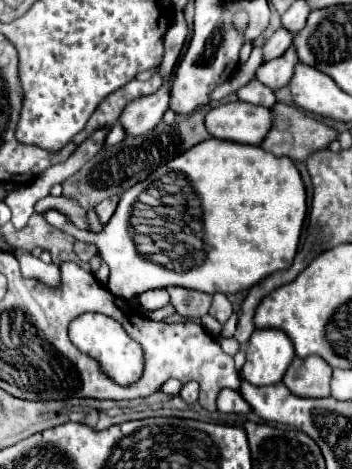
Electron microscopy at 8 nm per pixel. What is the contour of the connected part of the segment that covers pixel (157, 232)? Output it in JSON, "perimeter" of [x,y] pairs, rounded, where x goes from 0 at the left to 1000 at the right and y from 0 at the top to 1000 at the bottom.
{"perimeter":[[[594,294],[560,307],[560,316],[543,316],[537,324],[503,333],[480,350],[497,350],[497,367],[457,367],[452,358],[446,367],[423,371],[423,380],[406,384],[401,392],[366,401],[366,409],[344,418],[321,465],[287,495],[230,490],[213,478],[190,473],[173,452],[128,456],[134,473],[168,486],[173,495],[276,525],[281,546],[315,571],[304,614],[327,631],[378,640],[418,618],[474,614],[474,610],[520,610],[588,627],[616,627],[616,623],[668,627],[679,618],[707,618],[764,584],[787,576],[815,576],[832,563],[832,550],[849,529],[849,503],[855,503],[866,452],[872,452],[866,392],[832,345],[821,345],[810,333],[787,337],[753,324],[741,311]]]}

